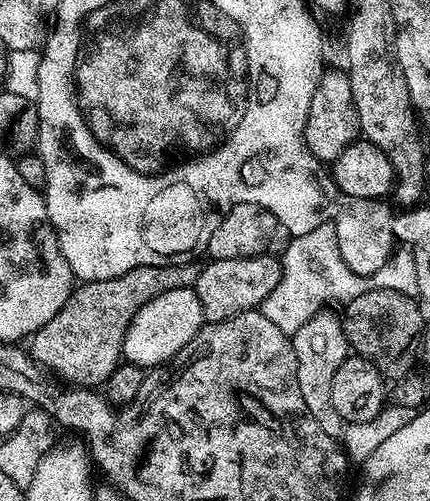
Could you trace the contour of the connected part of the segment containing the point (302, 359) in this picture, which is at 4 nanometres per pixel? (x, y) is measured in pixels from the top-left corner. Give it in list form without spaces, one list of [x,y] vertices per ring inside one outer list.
[[[322,309],[315,316],[301,326],[301,329],[293,335],[295,344],[295,356],[297,357],[297,385],[301,385],[301,398],[305,401],[305,409],[329,433],[329,437],[342,440],[344,421],[333,409],[331,398],[333,397],[333,376],[337,369],[341,369],[343,362],[349,357],[349,344],[343,332],[343,320],[331,309]]]

